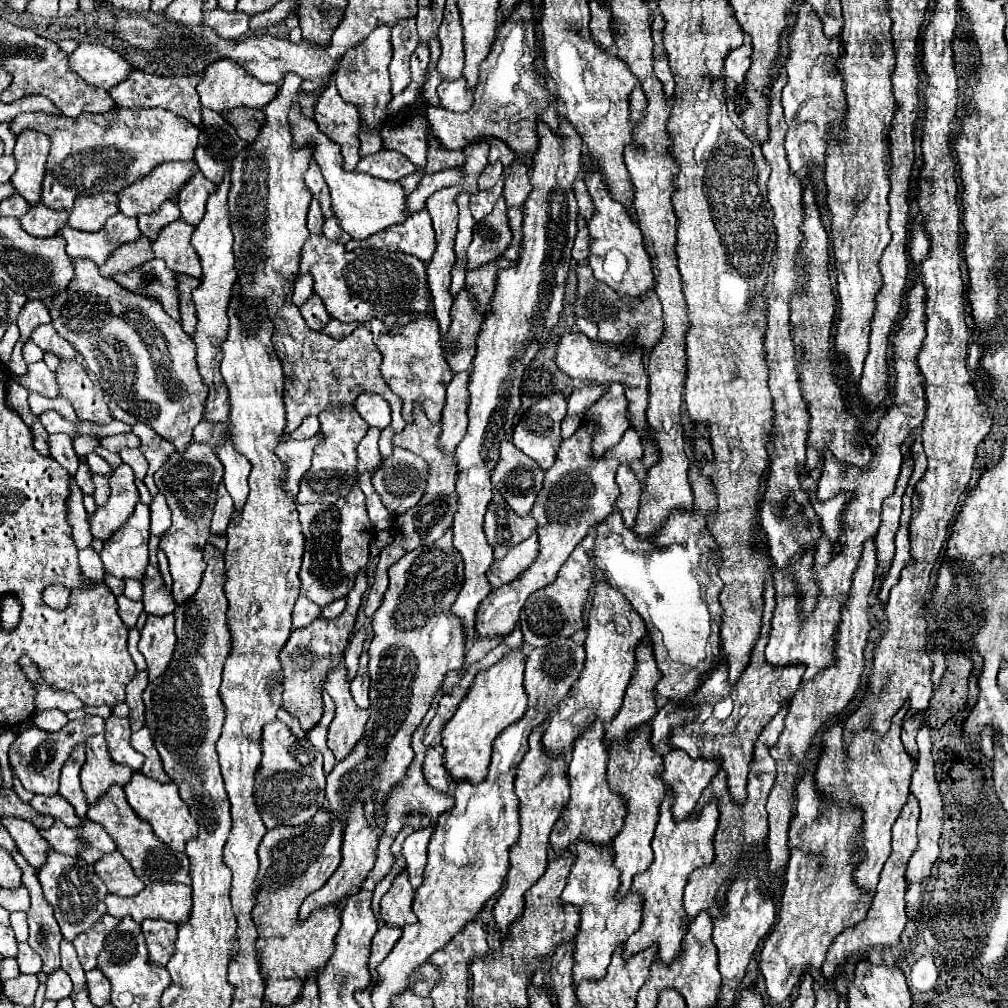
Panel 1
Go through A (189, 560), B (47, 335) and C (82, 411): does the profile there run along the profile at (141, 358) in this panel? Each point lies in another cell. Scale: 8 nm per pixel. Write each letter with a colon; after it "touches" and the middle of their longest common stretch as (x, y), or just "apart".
A: touches (182, 450)
B: touches (64, 339)
C: touches (97, 382)

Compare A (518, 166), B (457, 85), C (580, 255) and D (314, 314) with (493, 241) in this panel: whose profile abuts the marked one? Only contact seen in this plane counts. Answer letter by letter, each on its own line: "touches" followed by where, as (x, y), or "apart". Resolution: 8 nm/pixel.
A: touches (504, 200)
B: apart
C: apart
D: apart

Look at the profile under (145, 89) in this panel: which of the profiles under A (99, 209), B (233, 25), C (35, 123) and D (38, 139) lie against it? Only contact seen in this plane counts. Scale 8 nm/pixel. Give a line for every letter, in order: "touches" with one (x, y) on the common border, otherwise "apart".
A: apart
B: apart
C: touches (163, 108)
D: apart

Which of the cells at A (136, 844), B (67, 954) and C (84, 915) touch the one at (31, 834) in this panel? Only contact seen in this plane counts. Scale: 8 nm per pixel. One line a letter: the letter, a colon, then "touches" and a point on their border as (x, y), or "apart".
A: apart
B: apart
C: touches (45, 860)

